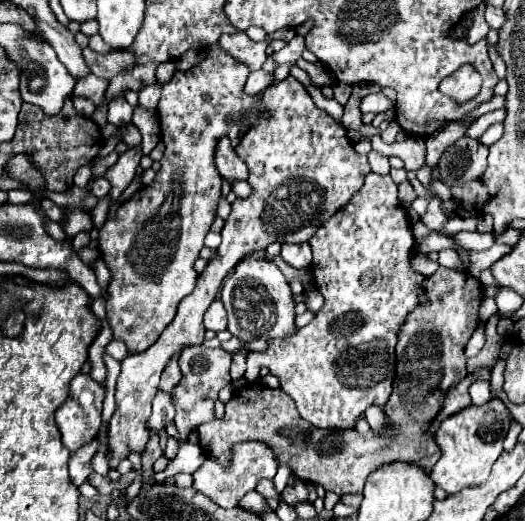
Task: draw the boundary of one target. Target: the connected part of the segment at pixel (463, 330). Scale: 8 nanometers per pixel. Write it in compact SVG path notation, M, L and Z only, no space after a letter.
M443 266L433 276L425 278L423 286L429 300L409 314L409 320L399 332L393 392L383 406L383 414L391 422L387 430L369 430L367 436L363 436L355 428L313 428L297 414L295 402L283 390L249 384L235 390L221 420L197 428L201 448L207 450L209 456L229 462L229 446L233 442L265 442L275 452L277 462L289 464L297 478L321 484L325 490L339 496L361 494L369 472L389 460L415 460L431 470L441 456L441 448L429 428L437 422L447 390L467 376L465 344L479 324L477 310L483 296L477 278Z

